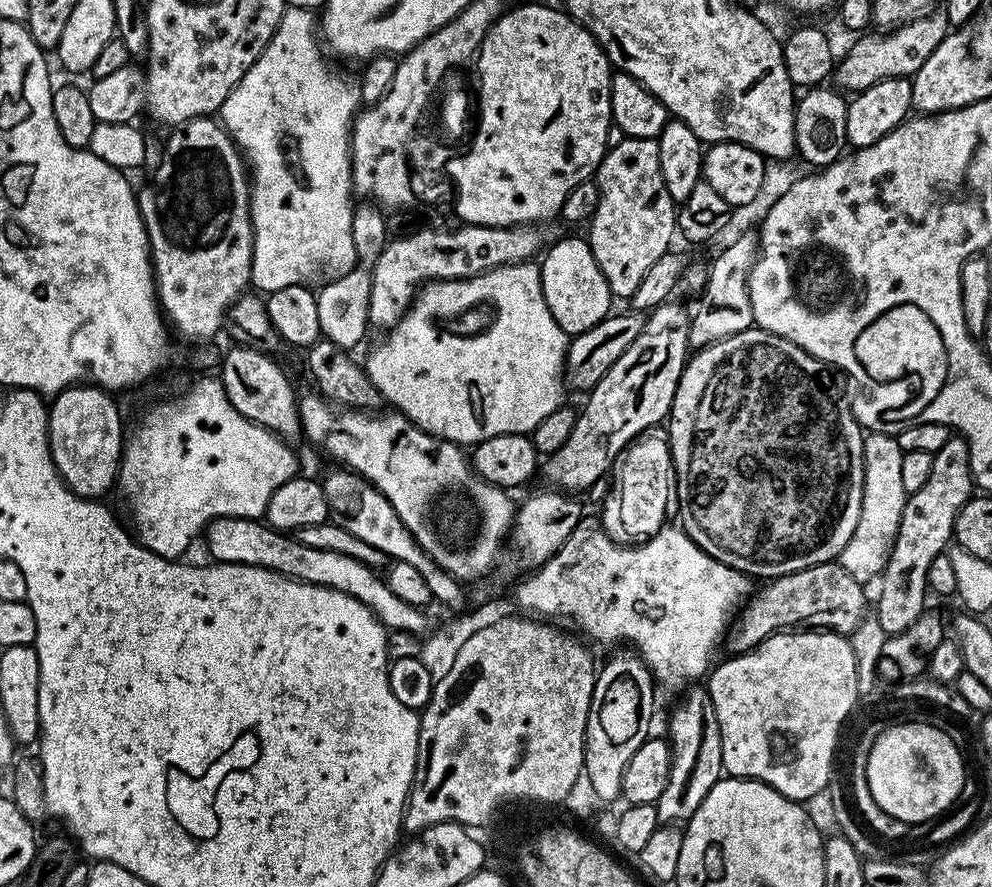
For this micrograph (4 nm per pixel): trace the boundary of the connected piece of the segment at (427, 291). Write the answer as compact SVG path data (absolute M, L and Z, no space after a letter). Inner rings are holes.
M539 263L500 264L497 268L478 274L474 278L466 278L465 280L433 280L417 291L412 305L408 307L404 317L393 328L387 329L385 336L388 337L369 354L368 360L366 359L368 376L374 382L374 386L378 386L378 390L384 395L385 401L395 411L401 412L406 419L412 421L412 423L418 425L420 429L430 435L440 436L444 440L449 440L461 446L475 446L481 444L486 438L494 438L498 434L531 434L534 426L538 426L538 422L542 422L542 418L546 418L546 414L554 414L554 410L558 410L565 403L564 388L566 389L566 377L564 375L564 360L568 356L570 337L568 333L562 330L562 326L558 326L558 322L554 322L554 314L550 314L550 306L546 306L546 298L542 294ZM488 298L500 308L498 310L498 320L496 320L496 324L492 324L490 332L484 332L478 338L458 338L458 336L448 336L444 332L428 332L428 330L412 332L412 324L418 324L418 316L436 316L438 310L440 310L442 316L448 316L448 314L454 314L454 312L462 310L464 306L470 306L474 302L488 300Z

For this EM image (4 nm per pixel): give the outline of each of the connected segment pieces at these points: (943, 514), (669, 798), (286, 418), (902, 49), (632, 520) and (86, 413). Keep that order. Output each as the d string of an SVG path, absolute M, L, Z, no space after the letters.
M959 434L949 435L946 446L932 453L930 478L926 478L922 490L911 493L905 499L896 539L892 542L888 561L878 580L880 601L877 604L875 601L874 618L888 636L897 636L908 630L925 613L924 599L930 596L928 568L934 558L941 556L949 547L956 530L958 514L973 495L972 455L968 442Z
M692 686L679 697L676 709L668 720L666 739L672 749L672 765L666 782L666 790L655 802L661 825L683 825L702 806L706 794L722 778L722 734L718 726L718 714L714 714L712 699L704 686Z
M234 346L222 362L220 379L230 404L248 421L270 429L287 443L300 440L301 426L299 401L294 390L279 364L271 355L247 346Z
M936 10L910 21L909 24L899 24L898 27L885 31L883 34L876 34L880 36L861 35L853 39L856 41L849 46L848 53L841 60L839 57L834 68L835 87L845 93L855 94L886 78L899 76L911 78L918 70L922 70L922 62L926 62L926 58L930 58L930 54L938 50L938 46L949 31L948 17L943 11Z
M645 434L637 437L621 453L617 461L618 482L614 483L607 494L602 506L600 521L609 538L617 544L635 546L644 543L650 537L654 537L664 527L666 512L670 502L672 503L672 487L674 484L674 470L672 466L671 445L663 436L652 436L656 434Z
M78 384L56 393L48 413L48 445L54 458L54 466L64 480L64 485L74 494L87 500L100 500L108 491L115 489L120 475L120 458L124 455L126 427L120 421L117 397L94 384Z

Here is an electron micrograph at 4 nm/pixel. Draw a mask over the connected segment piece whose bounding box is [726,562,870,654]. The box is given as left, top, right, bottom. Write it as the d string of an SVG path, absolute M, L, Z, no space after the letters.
M838 562L815 564L785 576L769 579L765 584L768 585L761 592L760 589L753 591L750 599L733 619L726 633L726 648L729 648L729 653L748 652L751 648L758 647L766 637L772 636L775 632L796 630L801 626L808 630L827 630L836 632L839 636L851 637L855 629L865 621L864 611L867 608L869 611L870 608L870 600L868 604L867 598L864 597L865 585L850 578L850 574Z

